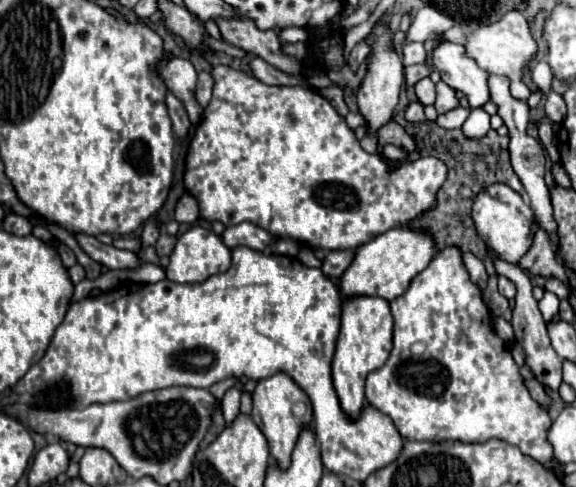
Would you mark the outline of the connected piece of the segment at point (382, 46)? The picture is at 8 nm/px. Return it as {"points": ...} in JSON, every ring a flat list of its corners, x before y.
{"points":[[372,24,370,34,364,38,364,42,370,46,370,58,366,66,366,76,362,78,360,90,358,90,358,108,360,114,366,118,370,130,380,130,390,118,392,110,398,104,398,94,404,84,404,72,402,72,402,60,398,52,394,50,394,32,388,24]]}

